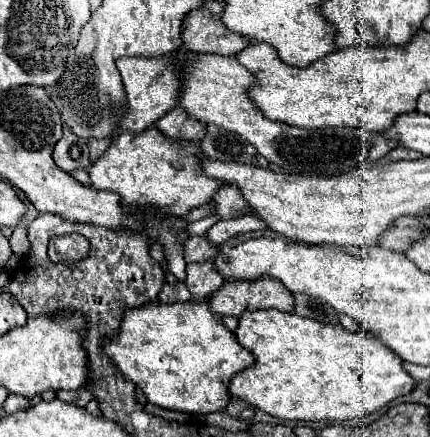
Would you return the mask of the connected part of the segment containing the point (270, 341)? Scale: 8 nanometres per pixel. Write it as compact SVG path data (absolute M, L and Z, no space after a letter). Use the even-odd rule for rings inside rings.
M264 309L242 313L236 337L246 349L254 353L256 363L246 371L234 375L234 379L230 381L232 397L244 399L278 419L286 421L360 419L414 389L414 379L402 367L402 359L368 329L360 329L358 333L354 333L342 327L340 323L322 323L312 321L310 317L300 317L296 313Z

